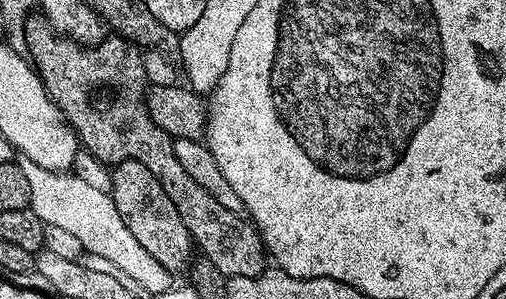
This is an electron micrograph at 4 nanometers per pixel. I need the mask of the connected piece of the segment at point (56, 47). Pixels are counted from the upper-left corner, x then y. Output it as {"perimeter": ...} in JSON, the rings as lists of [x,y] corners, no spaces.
{"perimeter":[[[29,17],[24,20],[25,29],[25,41],[24,46],[29,49],[27,51],[28,58],[31,60],[33,67],[36,68],[37,74],[40,75],[41,80],[45,83],[45,88],[49,94],[49,100],[61,110],[61,114],[65,116],[65,120],[73,126],[73,132],[77,134],[77,142],[82,148],[85,147],[98,159],[101,163],[109,163],[108,165],[116,165],[127,161],[128,159],[134,159],[139,161],[143,165],[147,165],[147,169],[151,169],[151,173],[155,173],[155,181],[159,181],[159,185],[163,185],[164,191],[167,193],[167,197],[171,197],[171,201],[175,205],[175,209],[179,209],[179,217],[183,217],[183,225],[187,225],[189,235],[192,237],[196,250],[200,252],[204,258],[211,261],[211,265],[215,265],[215,269],[219,269],[219,273],[223,273],[229,279],[235,277],[251,277],[252,279],[256,275],[261,275],[267,269],[267,252],[265,250],[265,243],[261,239],[261,235],[258,233],[256,227],[248,218],[242,217],[238,212],[231,209],[223,209],[223,205],[219,205],[219,201],[215,201],[215,197],[211,197],[211,193],[207,193],[207,189],[203,189],[203,185],[197,184],[187,172],[184,171],[183,165],[179,165],[179,160],[175,157],[175,145],[173,144],[173,136],[163,133],[163,129],[159,129],[159,125],[155,125],[155,121],[151,121],[151,113],[147,109],[145,104],[145,96],[147,94],[147,82],[144,73],[144,57],[142,48],[138,47],[133,42],[132,38],[122,37],[116,33],[110,34],[108,37],[101,40],[100,43],[94,43],[92,45],[86,45],[83,43],[77,43],[74,39],[66,39],[63,35],[58,35],[49,25],[49,20],[44,17]]]}

